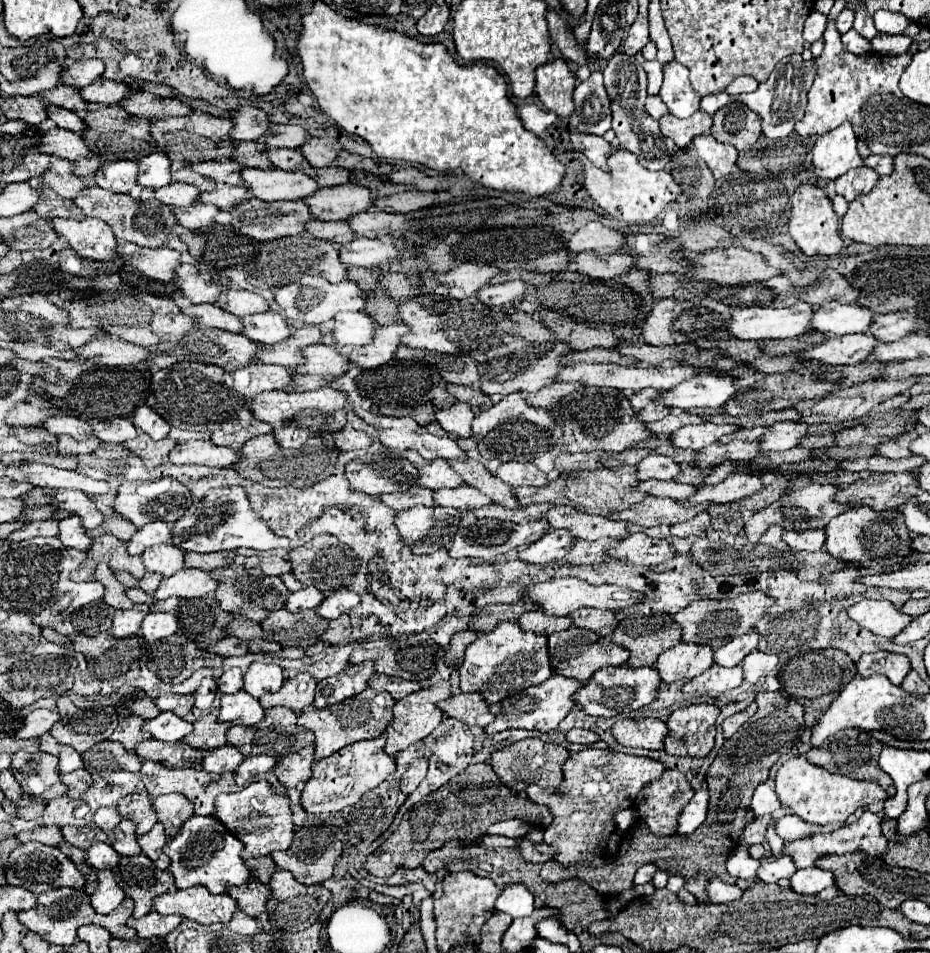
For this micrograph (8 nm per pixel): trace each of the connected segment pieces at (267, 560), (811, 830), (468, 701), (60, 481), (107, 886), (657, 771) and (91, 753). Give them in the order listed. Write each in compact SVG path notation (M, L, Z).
M264 556L262 562L260 562L260 570L264 574L270 574L270 576L288 574L290 572L290 562L288 560L282 560L278 556Z
M788 814L788 816L784 816L784 818L780 818L776 822L776 834L784 842L794 842L794 840L800 840L800 838L810 838L810 836L816 836L816 834L830 833L844 825L845 823L836 822L825 826L818 826L818 824L804 822L796 814Z
M472 692L472 694L456 694L448 700L442 700L438 704L446 716L452 716L468 726L488 726L494 722L494 714L490 712L490 706L484 700L484 694Z
M24 464L12 478L18 482L28 482L32 486L42 486L42 488L82 490L88 496L106 494L110 490L110 484L104 480L94 480L76 470L60 470L48 464Z
M100 870L98 872L98 890L90 898L98 914L110 914L126 898L126 894L116 884L114 874L110 870Z
M584 748L570 754L570 758L566 760L562 768L564 780L558 788L544 790L535 784L528 784L528 798L548 806L554 814L554 822L544 830L544 842L556 848L554 860L560 866L574 866L598 858L602 854L602 844L606 844L608 836L614 832L610 814L614 814L618 806L634 804L634 798L642 790L642 786L656 780L664 770L666 766L652 758Z
M104 740L94 744L90 750L82 754L84 768L90 770L90 774L106 774L110 770L128 770L138 772L142 766L142 760L136 752L128 752L120 742Z

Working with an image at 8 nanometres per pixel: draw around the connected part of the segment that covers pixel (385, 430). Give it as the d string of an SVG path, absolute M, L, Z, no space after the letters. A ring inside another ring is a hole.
M356 410L366 422L374 424L380 432L380 440L388 448L414 448L422 458L444 458L444 460L468 460L466 452L448 436L432 436L424 426L416 424L414 418L388 418Z

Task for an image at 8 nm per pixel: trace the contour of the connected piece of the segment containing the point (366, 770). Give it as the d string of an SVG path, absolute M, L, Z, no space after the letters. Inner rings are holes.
M384 736L360 740L338 750L334 756L318 760L314 764L312 778L306 782L302 790L302 806L306 808L306 812L310 814L338 812L344 806L356 804L366 790L372 790L380 786L384 780L388 780L396 772L396 760L384 752L384 742L386 742Z

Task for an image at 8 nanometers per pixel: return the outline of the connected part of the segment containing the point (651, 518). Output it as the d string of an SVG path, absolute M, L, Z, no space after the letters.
M648 496L646 500L642 500L642 504L634 504L630 510L612 514L610 518L626 520L630 524L638 524L638 526L646 526L646 528L648 526L662 526L662 524L672 526L672 524L694 518L698 512L708 510L708 506L710 504L700 504L700 506L694 506L694 508L686 508L678 500L672 500L672 498Z

